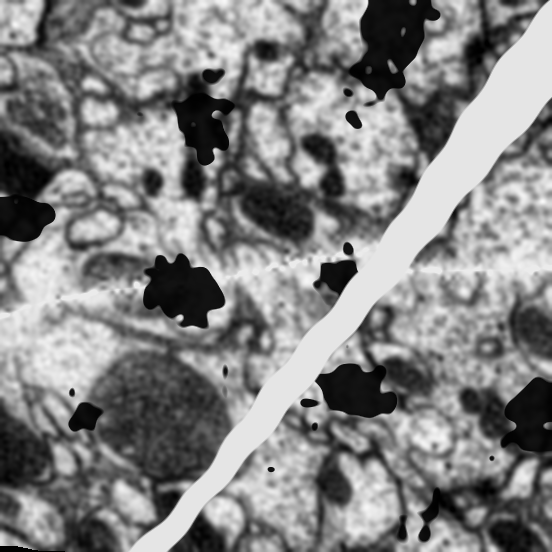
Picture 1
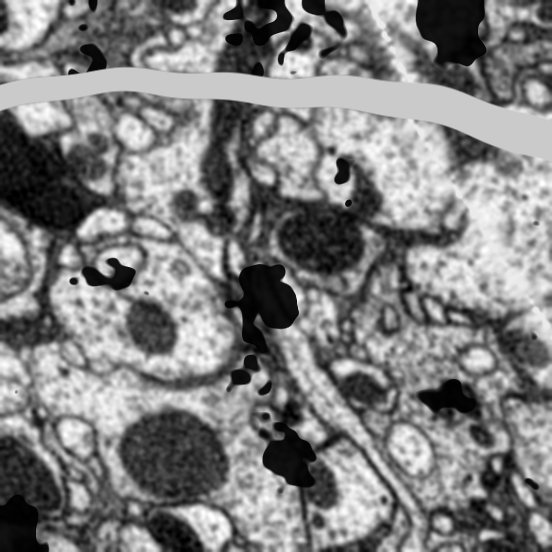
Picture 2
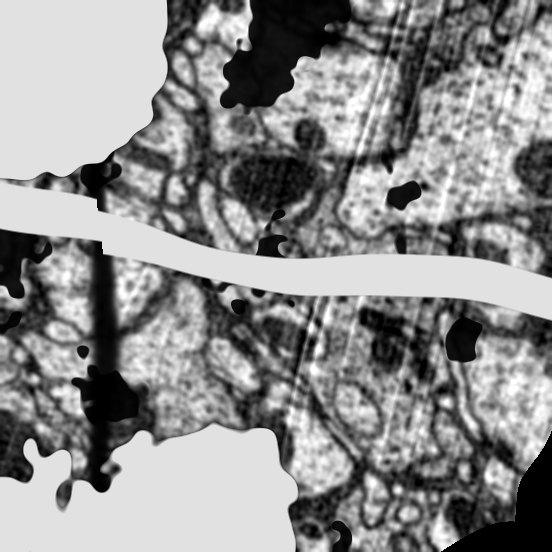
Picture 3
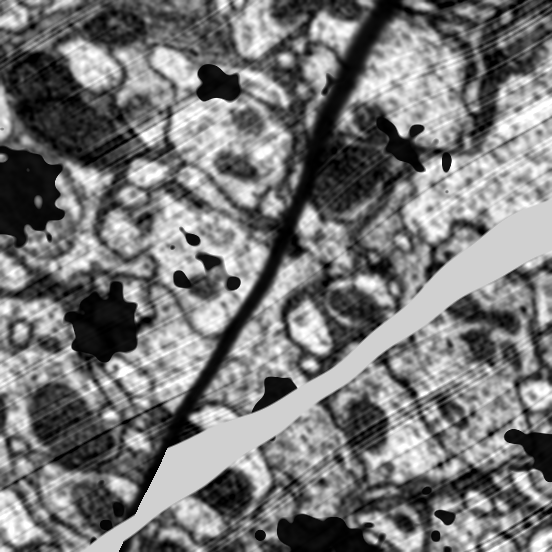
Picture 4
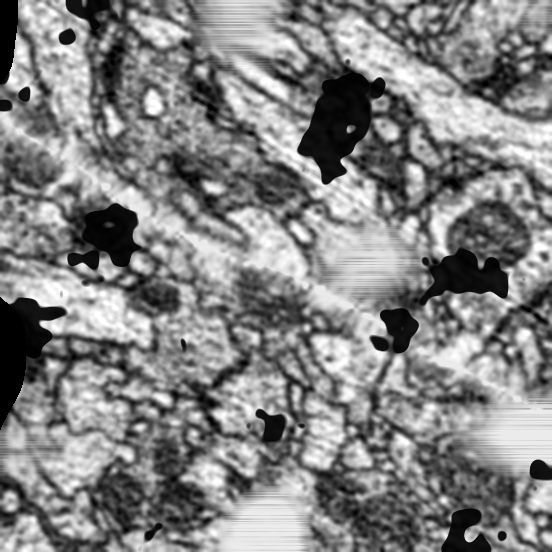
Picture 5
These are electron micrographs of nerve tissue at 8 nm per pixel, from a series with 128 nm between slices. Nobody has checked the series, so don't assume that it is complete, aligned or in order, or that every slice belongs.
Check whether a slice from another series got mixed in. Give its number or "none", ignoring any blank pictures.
5

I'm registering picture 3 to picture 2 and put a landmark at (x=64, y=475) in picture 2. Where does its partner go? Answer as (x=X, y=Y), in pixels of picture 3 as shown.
(x=56, y=443)

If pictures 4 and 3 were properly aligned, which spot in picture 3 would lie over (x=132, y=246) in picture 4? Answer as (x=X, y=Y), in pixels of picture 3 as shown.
(x=72, y=269)

